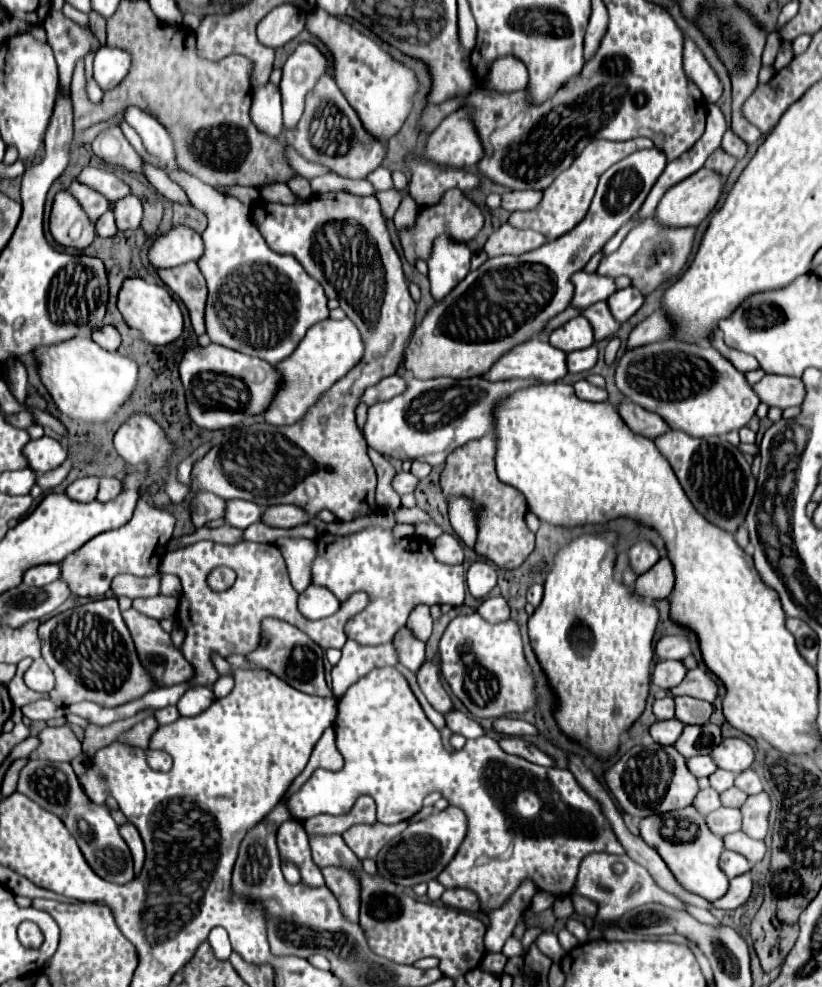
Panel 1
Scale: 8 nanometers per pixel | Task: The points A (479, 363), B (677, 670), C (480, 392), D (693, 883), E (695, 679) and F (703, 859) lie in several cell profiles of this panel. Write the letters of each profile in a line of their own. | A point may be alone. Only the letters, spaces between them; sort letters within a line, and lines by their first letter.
A
B
C
D F
E

